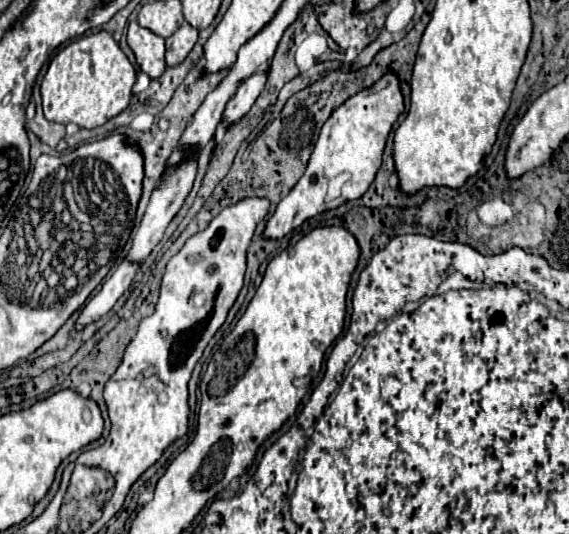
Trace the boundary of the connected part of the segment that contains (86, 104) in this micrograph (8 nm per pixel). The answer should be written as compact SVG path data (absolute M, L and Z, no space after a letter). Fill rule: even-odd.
M108 31L82 37L60 49L50 61L42 81L44 117L56 123L76 123L84 129L104 125L108 119L122 113L132 97L136 69L112 39Z

